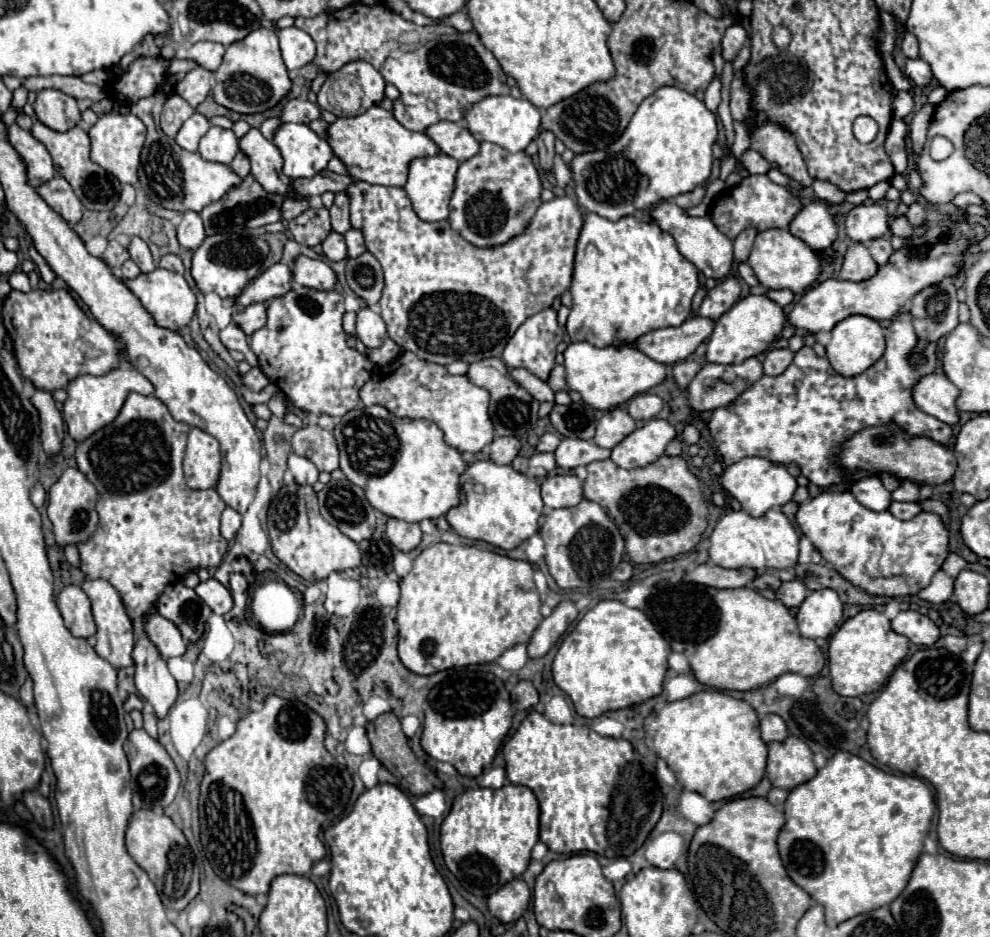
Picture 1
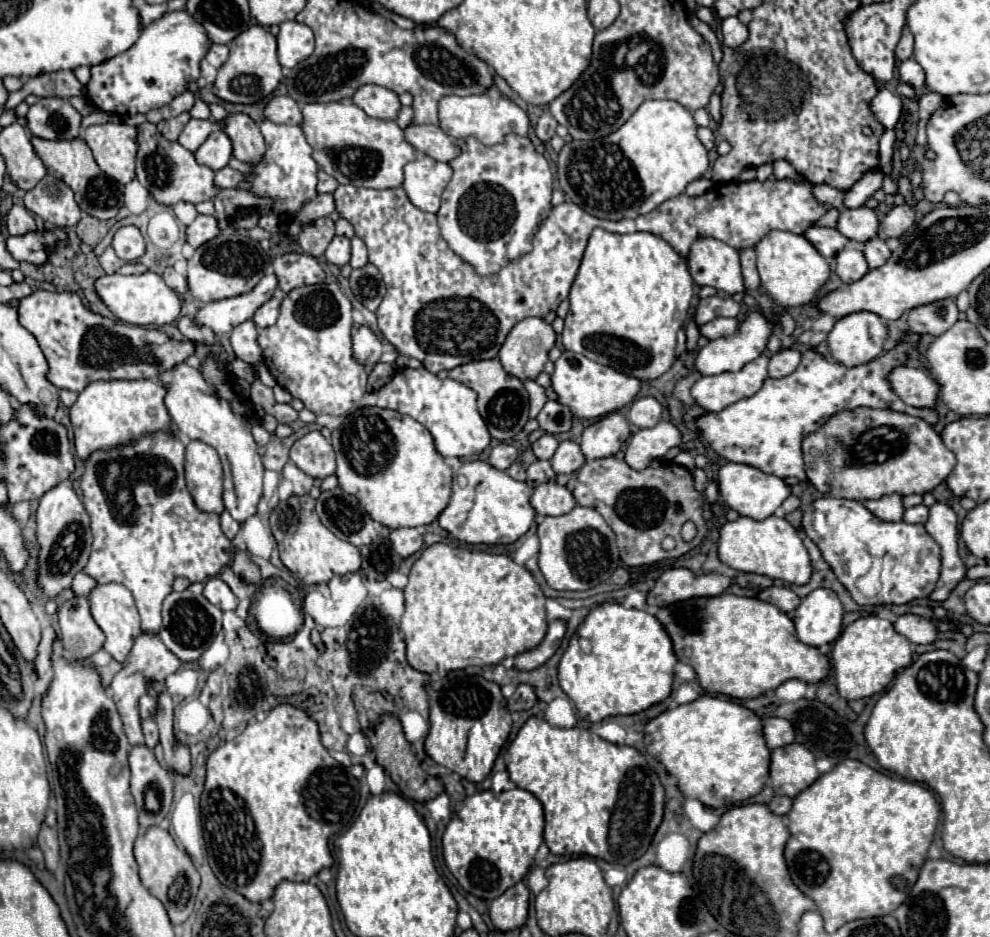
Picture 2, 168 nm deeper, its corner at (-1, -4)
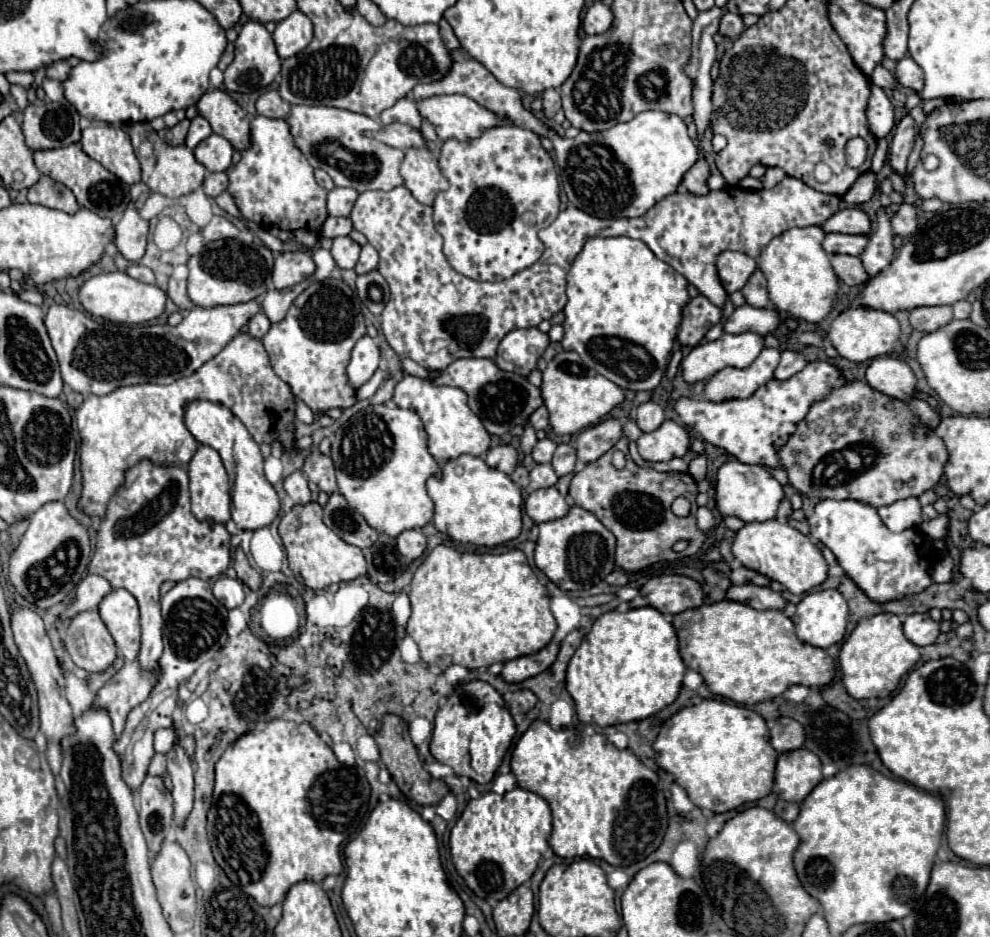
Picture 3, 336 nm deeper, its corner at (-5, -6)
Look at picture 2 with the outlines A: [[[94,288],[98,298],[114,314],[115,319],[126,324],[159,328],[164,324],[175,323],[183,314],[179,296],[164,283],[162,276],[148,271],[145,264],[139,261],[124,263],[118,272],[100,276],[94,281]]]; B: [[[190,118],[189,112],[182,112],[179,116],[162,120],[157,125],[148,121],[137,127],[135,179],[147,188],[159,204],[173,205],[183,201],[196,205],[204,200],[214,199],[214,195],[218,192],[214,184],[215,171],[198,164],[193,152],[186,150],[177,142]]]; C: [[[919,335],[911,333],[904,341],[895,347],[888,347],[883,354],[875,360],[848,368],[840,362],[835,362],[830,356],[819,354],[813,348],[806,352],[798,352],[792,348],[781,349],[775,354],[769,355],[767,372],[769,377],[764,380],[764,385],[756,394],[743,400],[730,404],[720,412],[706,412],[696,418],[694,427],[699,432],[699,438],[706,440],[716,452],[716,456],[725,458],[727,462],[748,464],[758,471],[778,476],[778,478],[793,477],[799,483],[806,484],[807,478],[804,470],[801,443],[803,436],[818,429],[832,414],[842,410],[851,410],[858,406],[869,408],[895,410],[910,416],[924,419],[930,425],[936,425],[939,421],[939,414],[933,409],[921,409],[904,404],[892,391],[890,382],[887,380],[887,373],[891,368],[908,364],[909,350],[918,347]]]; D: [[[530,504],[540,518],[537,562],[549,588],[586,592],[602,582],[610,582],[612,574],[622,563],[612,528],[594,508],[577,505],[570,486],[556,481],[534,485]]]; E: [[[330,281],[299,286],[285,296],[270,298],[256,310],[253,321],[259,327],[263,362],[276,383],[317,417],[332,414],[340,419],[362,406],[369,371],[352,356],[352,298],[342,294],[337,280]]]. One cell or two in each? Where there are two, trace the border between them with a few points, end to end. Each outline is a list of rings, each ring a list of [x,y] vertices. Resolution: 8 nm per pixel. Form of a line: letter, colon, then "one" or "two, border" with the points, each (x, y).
A: two, border (147, 271), (138, 274), (122, 274), (117, 272)
B: two, border (157, 125), (156, 129), (164, 137), (176, 141)
C: two, border (802, 354), (795, 370), (783, 377), (769, 377)
D: two, border (577, 505), (560, 515), (543, 516), (540, 518)
E: two, border (283, 296), (276, 321), (259, 329)

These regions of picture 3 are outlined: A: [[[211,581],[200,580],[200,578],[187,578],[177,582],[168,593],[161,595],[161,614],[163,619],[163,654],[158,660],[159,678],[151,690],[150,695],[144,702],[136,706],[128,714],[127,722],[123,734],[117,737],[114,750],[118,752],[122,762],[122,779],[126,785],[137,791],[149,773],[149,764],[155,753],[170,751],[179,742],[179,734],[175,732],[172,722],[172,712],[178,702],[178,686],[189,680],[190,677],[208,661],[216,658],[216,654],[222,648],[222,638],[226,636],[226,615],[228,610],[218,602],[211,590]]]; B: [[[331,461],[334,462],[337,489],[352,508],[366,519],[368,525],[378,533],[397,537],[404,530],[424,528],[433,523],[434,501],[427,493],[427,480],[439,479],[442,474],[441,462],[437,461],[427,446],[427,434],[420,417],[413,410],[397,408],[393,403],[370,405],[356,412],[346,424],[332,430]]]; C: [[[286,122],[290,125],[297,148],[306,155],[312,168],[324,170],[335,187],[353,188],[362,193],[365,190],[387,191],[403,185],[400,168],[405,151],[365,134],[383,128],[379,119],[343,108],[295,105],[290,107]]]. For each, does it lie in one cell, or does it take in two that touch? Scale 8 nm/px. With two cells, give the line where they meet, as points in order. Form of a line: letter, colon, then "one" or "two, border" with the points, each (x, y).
A: two, border (173, 726), (162, 727), (152, 736), (152, 747), (155, 752)
B: one
C: one

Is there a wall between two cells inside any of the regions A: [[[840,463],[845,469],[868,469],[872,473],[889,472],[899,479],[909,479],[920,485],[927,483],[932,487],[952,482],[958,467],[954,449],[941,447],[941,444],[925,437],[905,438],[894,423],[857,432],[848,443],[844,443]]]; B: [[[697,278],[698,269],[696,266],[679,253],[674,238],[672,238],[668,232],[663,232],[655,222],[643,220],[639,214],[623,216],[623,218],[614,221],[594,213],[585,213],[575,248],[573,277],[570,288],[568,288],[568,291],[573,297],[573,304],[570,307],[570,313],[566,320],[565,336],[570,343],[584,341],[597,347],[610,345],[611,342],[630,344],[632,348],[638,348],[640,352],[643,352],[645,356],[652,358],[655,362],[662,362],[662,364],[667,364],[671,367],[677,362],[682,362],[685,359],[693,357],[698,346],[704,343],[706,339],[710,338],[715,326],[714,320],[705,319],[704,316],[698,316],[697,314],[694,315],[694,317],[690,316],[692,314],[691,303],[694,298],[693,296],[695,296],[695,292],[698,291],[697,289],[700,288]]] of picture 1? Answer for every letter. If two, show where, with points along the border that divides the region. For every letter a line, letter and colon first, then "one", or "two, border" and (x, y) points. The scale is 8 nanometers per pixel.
A: one
B: two, border (690, 316), (679, 325), (651, 329), (628, 343)

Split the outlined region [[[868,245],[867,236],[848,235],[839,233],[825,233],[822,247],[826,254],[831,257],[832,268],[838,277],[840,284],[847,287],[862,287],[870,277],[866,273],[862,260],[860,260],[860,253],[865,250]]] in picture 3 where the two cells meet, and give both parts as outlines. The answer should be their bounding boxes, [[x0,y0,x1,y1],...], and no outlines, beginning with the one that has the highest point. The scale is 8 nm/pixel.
[[822,233,868,257],[831,254,871,287]]

